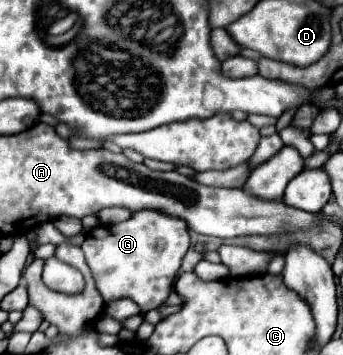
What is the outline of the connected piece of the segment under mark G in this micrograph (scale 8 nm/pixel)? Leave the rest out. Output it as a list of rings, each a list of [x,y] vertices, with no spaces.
[[[135,211],[123,223],[95,227],[81,247],[103,299],[109,303],[129,297],[147,313],[159,309],[173,291],[177,271],[191,241],[183,219],[173,219],[163,211]]]

